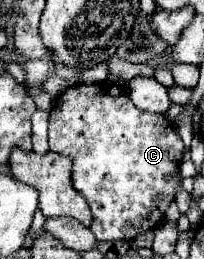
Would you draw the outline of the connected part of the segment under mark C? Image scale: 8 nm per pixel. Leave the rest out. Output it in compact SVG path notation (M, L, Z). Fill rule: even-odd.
M104 81L66 89L50 113L48 141L56 153L74 159L72 185L90 205L96 239L134 239L164 219L176 193L168 177L178 173L184 145L166 115L138 109L122 85Z

